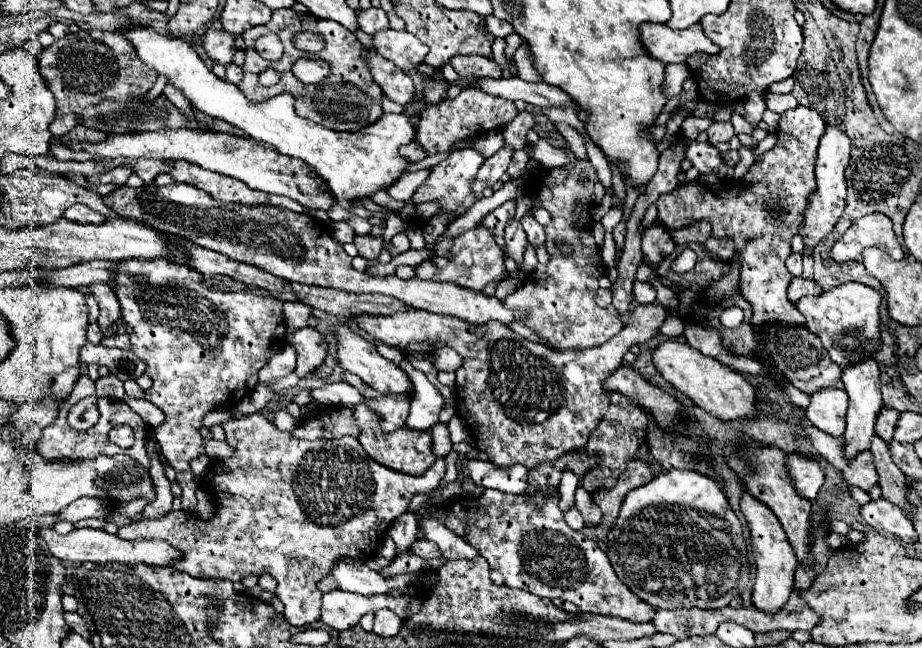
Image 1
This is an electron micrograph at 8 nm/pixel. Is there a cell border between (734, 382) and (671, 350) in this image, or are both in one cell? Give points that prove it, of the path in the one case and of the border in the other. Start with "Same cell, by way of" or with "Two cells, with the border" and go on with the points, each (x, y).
Same cell, by way of (701, 374)

